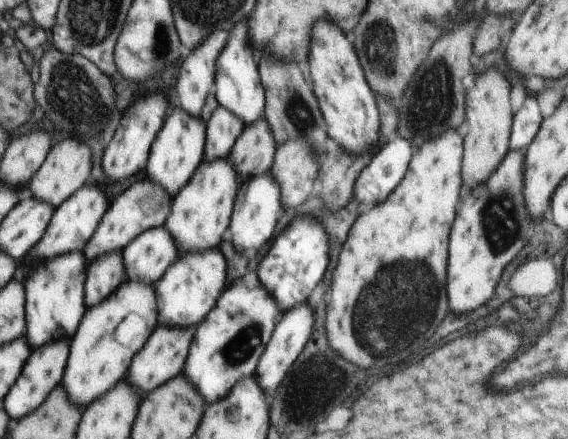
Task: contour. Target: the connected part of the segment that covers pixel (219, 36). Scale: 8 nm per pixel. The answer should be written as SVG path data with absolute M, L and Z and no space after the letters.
M217 29L213 37L197 47L187 51L181 63L180 79L175 85L177 105L189 113L191 117L199 117L199 111L213 91L213 77L216 75L216 61L223 51L227 39L227 31Z

